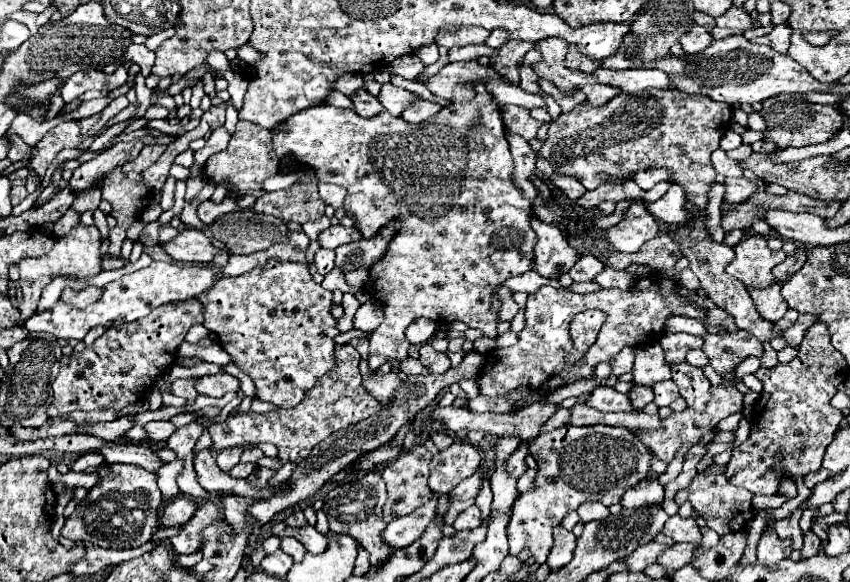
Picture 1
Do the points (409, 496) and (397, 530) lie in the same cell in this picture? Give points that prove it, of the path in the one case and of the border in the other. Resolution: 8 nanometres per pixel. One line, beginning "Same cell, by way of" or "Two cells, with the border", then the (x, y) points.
Two cells, with the border (387, 524), (394, 521), (394, 519), (398, 519), (398, 517), (414, 513), (414, 511), (418, 510), (418, 507), (429, 503), (435, 494)

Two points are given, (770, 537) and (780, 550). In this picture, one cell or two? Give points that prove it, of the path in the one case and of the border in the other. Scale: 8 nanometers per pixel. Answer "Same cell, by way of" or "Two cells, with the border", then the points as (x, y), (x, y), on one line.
Same cell, by way of (769, 548)

